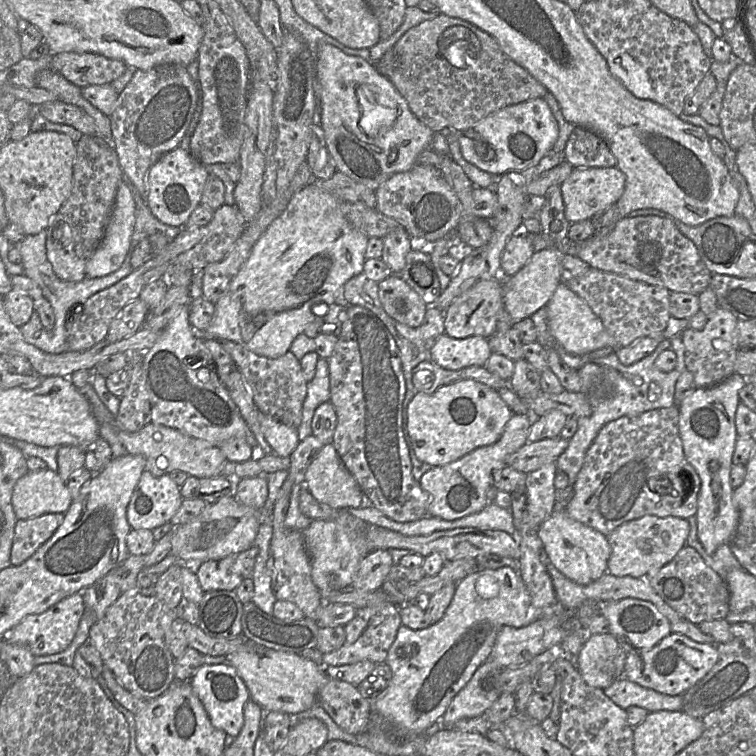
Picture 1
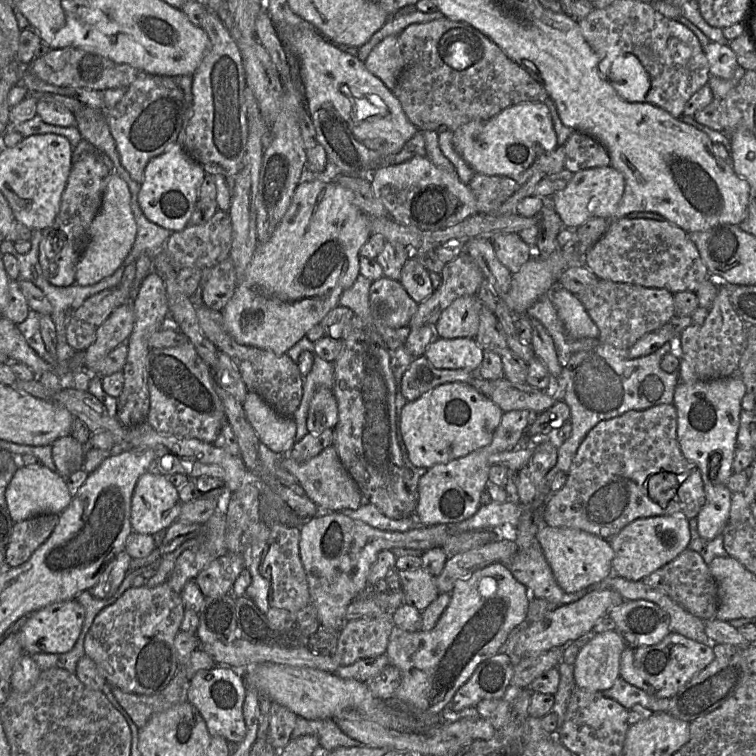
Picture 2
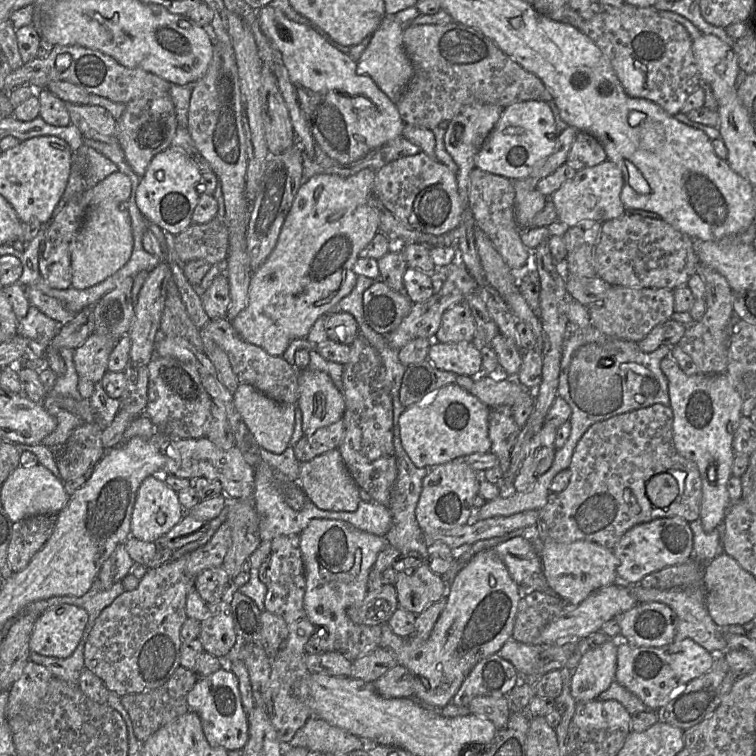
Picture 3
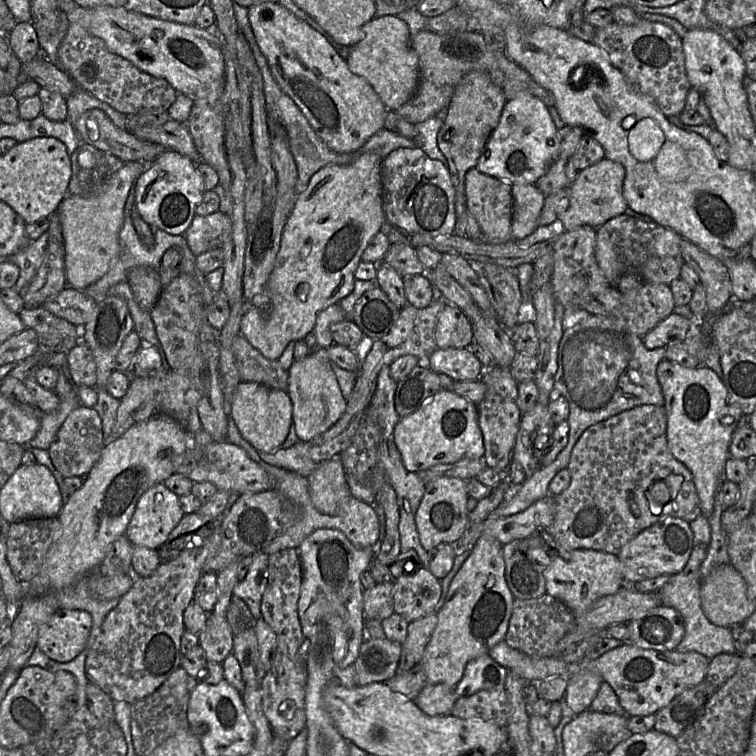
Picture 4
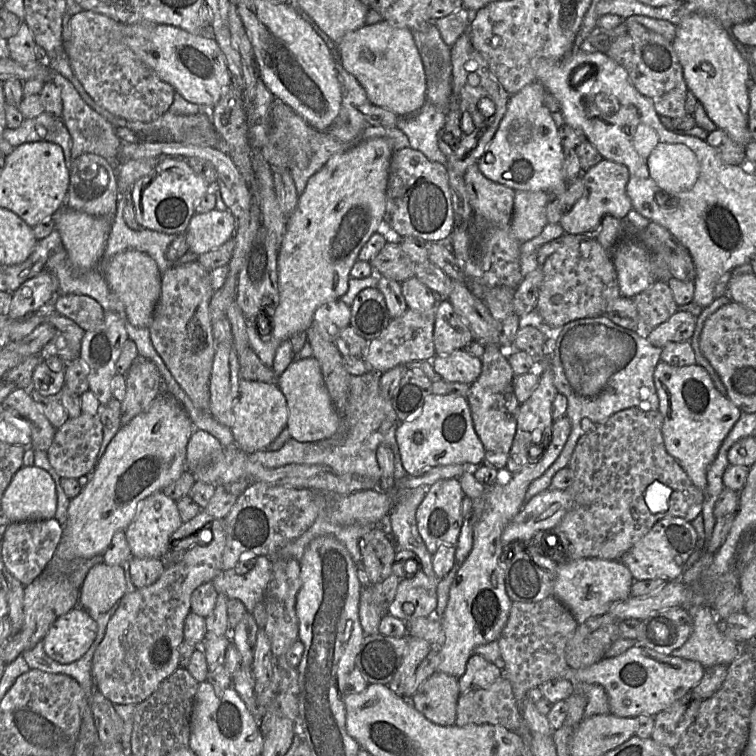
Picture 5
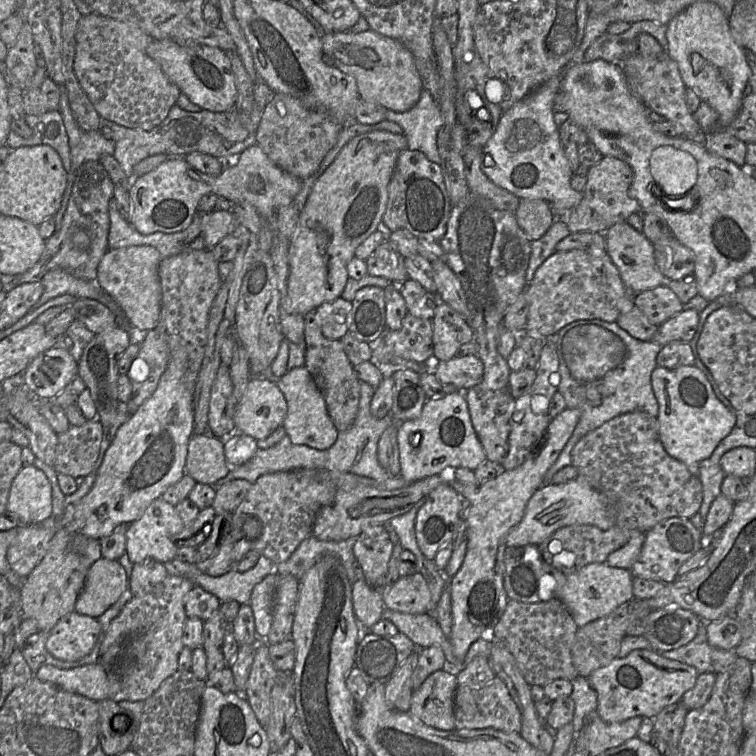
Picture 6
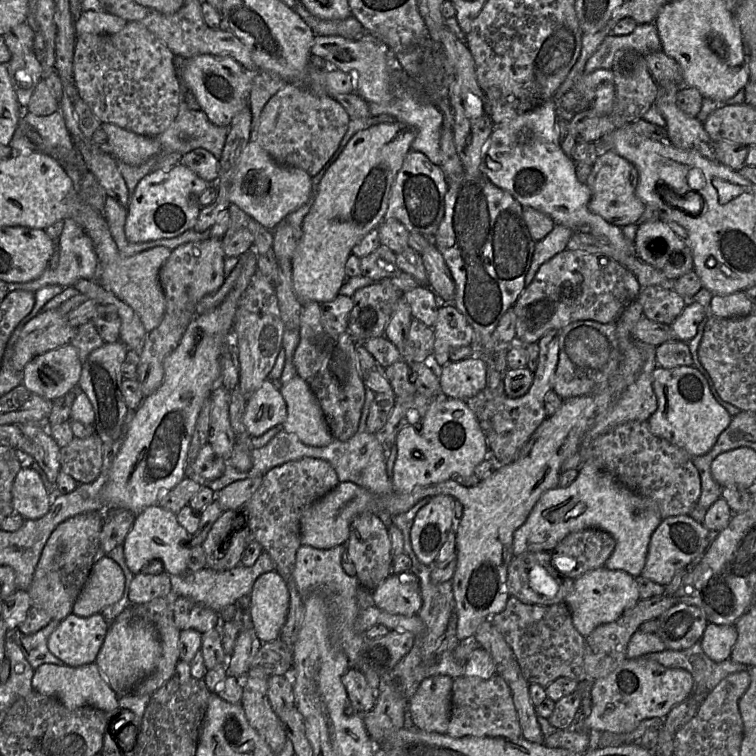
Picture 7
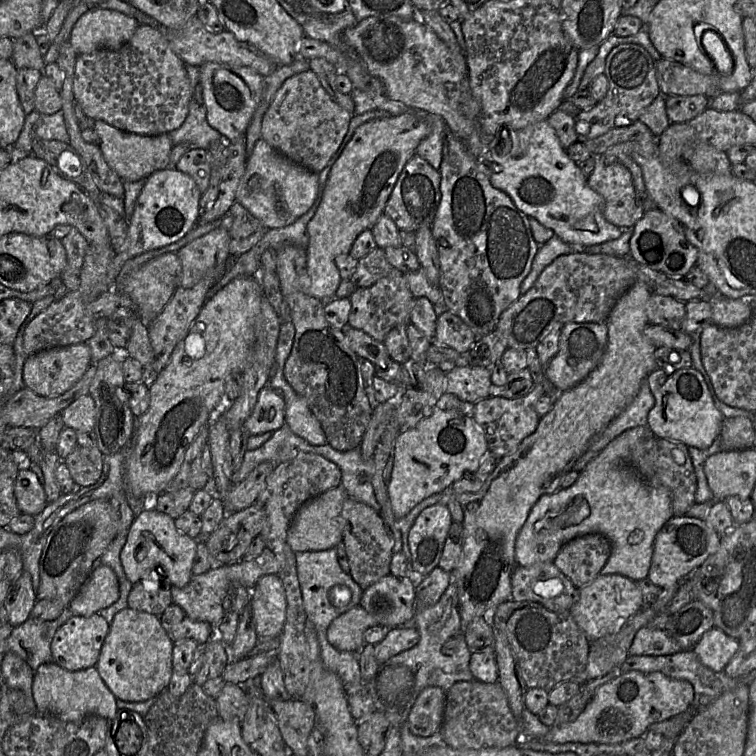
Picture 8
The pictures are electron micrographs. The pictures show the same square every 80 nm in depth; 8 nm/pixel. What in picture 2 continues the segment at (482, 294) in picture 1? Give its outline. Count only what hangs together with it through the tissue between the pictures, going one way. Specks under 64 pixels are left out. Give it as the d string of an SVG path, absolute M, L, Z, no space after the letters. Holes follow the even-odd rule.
M476 295L456 299L443 311L436 323L439 338L474 338L479 328L479 315L483 303Z

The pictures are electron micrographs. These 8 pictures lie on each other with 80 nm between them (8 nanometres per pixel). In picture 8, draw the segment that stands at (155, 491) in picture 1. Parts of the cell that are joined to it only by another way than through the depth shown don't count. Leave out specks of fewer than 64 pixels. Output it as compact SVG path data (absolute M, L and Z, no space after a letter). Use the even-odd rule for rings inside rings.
M139 510L131 524L127 540L120 552L120 560L128 580L135 584L157 569L162 567L165 576L169 579L171 586L186 586L193 573L192 566L196 554L197 539L193 539L180 532L174 519L169 515L157 511Z

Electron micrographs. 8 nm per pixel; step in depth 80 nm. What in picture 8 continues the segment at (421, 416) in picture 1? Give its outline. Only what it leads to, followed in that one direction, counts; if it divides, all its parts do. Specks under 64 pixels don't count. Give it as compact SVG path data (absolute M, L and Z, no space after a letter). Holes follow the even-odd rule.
M435 406L429 416L396 438L392 475L387 485L395 519L401 519L423 499L444 491L466 473L475 473L487 453L483 430L473 416Z

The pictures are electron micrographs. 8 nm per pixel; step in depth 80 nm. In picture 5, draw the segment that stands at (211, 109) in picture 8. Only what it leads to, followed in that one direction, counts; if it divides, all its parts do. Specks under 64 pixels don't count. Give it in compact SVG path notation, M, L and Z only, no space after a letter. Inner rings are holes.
M153 23L124 24L123 38L125 44L144 64L150 67L161 80L170 84L188 102L198 104L203 108L214 108L231 84L226 58L214 38L192 35L171 25Z

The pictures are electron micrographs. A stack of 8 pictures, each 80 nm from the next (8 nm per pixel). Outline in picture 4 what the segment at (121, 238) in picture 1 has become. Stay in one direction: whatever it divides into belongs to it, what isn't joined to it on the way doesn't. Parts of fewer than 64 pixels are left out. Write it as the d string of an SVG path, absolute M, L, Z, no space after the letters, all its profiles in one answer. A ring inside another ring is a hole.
M126 162L113 173L107 188L89 198L67 194L58 206L65 246L65 272L68 286L84 290L113 267L119 257L119 232L124 221L124 206L133 183L146 171L145 164Z

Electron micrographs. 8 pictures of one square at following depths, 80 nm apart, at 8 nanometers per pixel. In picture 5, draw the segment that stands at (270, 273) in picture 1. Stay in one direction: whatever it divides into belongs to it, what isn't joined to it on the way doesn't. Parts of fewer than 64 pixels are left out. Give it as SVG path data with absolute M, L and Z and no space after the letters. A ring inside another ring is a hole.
M384 138L362 141L355 147L334 154L328 162L308 181L300 195L297 207L288 220L286 233L278 251L279 302L272 319L269 337L262 338L254 322L246 321L249 346L267 367L273 366L279 345L299 332L306 332L312 325L315 310L337 300L348 290L350 271L358 260L362 247L379 229L383 229L386 209L386 186L393 150Z

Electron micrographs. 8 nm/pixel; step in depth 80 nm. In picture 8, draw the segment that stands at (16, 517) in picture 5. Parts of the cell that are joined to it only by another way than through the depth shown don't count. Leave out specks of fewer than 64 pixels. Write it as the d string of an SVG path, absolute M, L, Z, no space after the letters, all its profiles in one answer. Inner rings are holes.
M30 469L19 471L15 481L14 495L22 514L38 515L48 504L44 486Z

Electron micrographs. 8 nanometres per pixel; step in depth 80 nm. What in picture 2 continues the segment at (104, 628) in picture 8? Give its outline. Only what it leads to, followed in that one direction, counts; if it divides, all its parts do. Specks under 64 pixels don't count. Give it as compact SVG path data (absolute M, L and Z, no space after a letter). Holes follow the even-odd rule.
M76 599L56 602L32 613L18 631L19 641L24 652L28 654L66 653L74 647L86 613Z

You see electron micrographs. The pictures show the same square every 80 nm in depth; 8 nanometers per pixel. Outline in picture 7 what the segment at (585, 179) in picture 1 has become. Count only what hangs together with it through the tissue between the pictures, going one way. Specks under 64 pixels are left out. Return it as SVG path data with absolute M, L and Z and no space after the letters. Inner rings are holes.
M601 150L586 182L591 191L589 210L621 228L629 224L638 224L645 210L645 204L636 194L637 184L638 171L630 161L613 150Z

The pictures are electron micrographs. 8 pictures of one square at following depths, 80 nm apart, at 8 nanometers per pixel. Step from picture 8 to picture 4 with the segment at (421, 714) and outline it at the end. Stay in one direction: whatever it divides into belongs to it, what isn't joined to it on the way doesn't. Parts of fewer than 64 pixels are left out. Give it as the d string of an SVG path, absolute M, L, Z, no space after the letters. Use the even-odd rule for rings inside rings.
M426 684L414 699L414 703L429 716L451 714L458 697L455 687L446 684Z

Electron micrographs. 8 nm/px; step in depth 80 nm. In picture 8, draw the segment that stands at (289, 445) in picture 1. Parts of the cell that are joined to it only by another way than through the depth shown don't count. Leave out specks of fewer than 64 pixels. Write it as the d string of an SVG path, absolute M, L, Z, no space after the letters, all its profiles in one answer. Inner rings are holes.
M266 385L261 389L257 402L243 426L250 435L274 432L285 423L285 400Z

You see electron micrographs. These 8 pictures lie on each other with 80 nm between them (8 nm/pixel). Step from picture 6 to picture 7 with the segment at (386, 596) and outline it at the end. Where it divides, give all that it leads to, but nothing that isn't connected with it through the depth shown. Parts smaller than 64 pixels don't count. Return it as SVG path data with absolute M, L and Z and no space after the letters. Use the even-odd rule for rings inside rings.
M411 572L404 575L391 573L371 594L374 606L390 614L413 616L418 614L422 606L420 583Z

